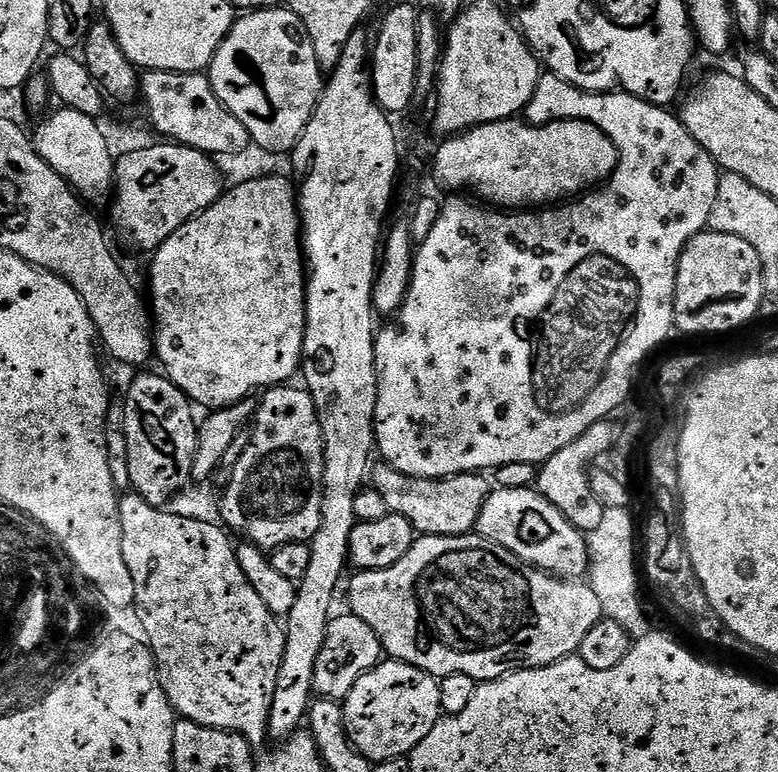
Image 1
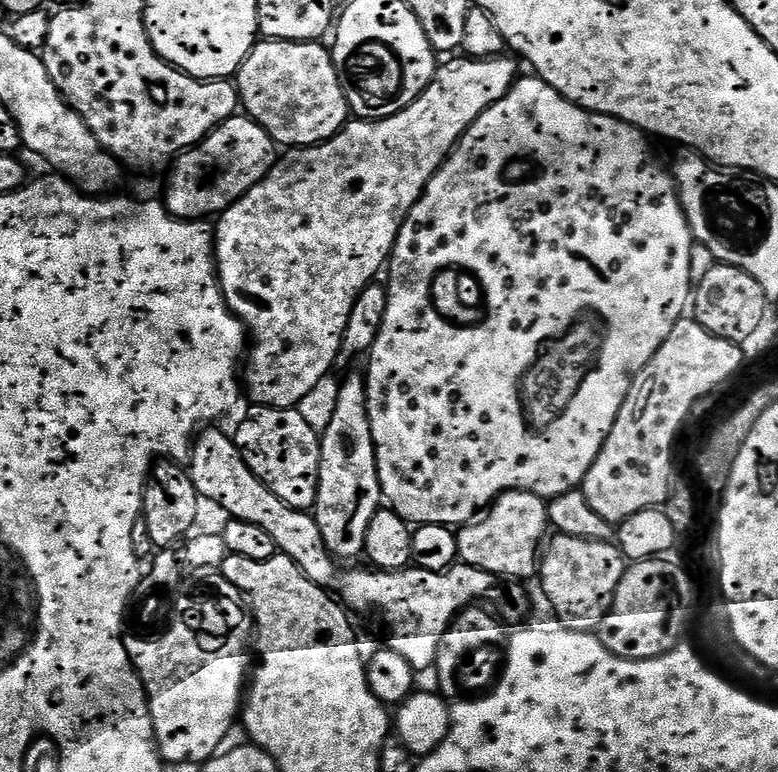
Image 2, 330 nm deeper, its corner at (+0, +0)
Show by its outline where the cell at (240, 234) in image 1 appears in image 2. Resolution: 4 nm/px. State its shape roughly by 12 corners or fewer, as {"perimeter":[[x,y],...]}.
{"perimeter":[[518,79],[285,151],[214,224],[246,392],[294,408],[430,178]]}

